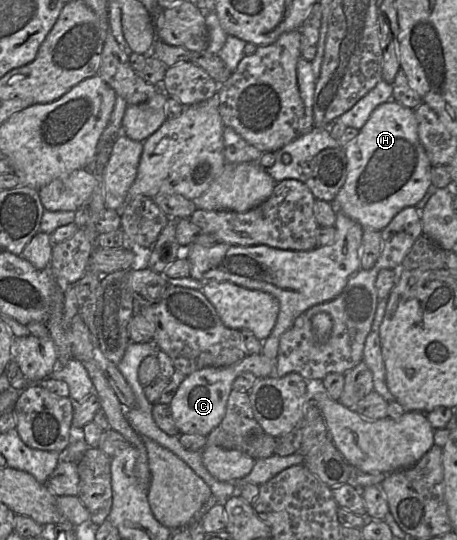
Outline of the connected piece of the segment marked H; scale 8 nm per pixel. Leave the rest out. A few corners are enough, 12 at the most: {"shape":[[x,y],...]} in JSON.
{"shape":[[389,100],[344,148],[331,202],[382,231],[433,187],[414,109]]}

